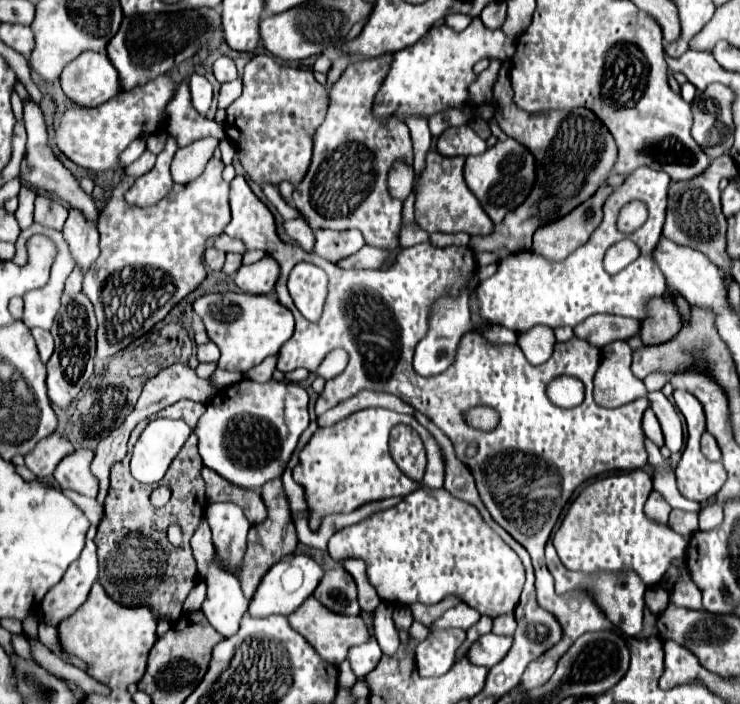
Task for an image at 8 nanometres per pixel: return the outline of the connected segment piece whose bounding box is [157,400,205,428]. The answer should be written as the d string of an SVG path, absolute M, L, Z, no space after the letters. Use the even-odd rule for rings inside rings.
M179 400L179 402L167 406L165 410L161 410L157 416L159 418L181 418L191 428L195 428L197 426L197 420L201 418L203 412L205 412L205 406L203 404L197 404L197 402L191 402L191 400Z

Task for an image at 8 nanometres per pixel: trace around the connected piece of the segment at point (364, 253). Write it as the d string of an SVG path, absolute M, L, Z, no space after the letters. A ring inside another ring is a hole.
M363 246L355 256L351 254L343 260L339 260L337 266L341 266L341 268L381 268L381 264L387 256L389 256L389 252L385 252L385 250Z

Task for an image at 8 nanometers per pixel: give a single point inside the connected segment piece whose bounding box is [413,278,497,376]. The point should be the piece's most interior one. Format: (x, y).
(434, 354)

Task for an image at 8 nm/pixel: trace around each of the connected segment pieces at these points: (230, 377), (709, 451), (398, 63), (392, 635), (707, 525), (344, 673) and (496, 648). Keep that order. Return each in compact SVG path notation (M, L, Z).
M215 370L211 374L211 382L215 382L217 390L223 390L231 384L237 384L243 380L243 374L235 374L235 372L227 372L227 370Z
M705 432L705 434L701 436L701 452L703 452L703 456L705 456L707 460L711 460L711 462L719 462L719 460L721 460L719 446L717 446L715 438L713 438L709 432Z
M473 18L471 24L463 32L455 32L447 24L433 26L419 42L399 50L399 54L395 54L391 70L389 70L379 94L375 96L375 118L381 120L385 116L397 116L399 120L405 120L405 116L411 116L411 114L431 118L433 114L437 114L441 110L447 110L453 106L461 108L469 100L469 90L467 90L469 84L477 78L473 74L473 66L483 58L509 58L509 56L513 56L513 52L515 52L515 42L511 38L507 38L501 30L487 30L483 26L481 18Z
M381 602L379 610L373 614L375 638L377 638L379 646L381 646L383 656L393 656L397 652L397 648L399 648L399 636L397 636L397 630L393 626L391 612L393 612L393 606L387 606L385 602Z
M707 504L699 512L699 530L711 530L723 520L723 508L719 504Z
M345 660L345 662L339 666L339 686L347 686L347 688L351 688L353 684L355 684L355 674L353 674L349 662Z
M485 634L481 636L467 652L467 658L471 658L471 662L475 662L475 666L495 666L497 662L501 662L507 654L507 650L511 648L513 638L505 638L505 636L497 636L497 634Z

